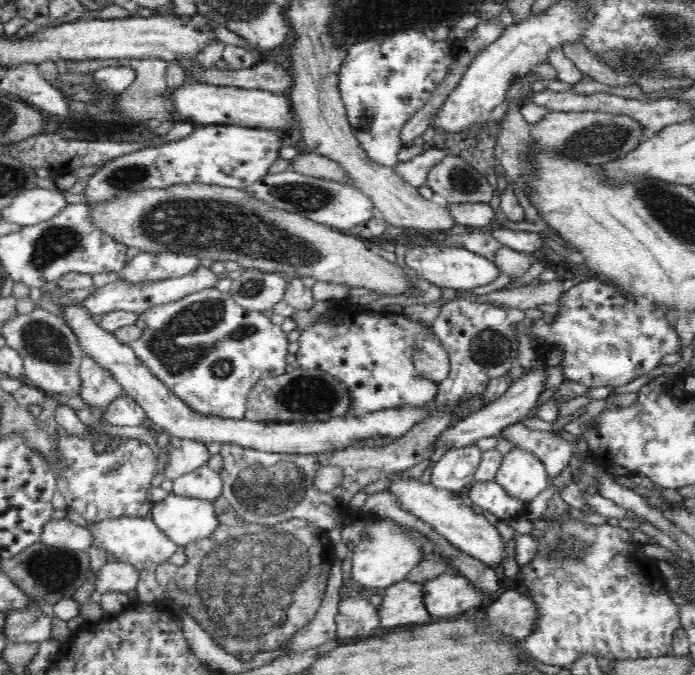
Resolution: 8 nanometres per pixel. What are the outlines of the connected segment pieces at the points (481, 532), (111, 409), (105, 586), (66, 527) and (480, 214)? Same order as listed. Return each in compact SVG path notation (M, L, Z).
M408 478L396 479L387 490L398 499L402 509L430 525L438 535L442 535L462 553L484 562L489 567L501 569L505 559L506 544L498 530L482 514L475 514L471 507L464 506L459 494L443 490L434 484L422 484L420 479Z
M125 394L110 403L103 420L110 426L147 425L144 409L133 398Z
M111 560L96 576L96 591L100 594L107 592L128 593L137 588L140 572L128 562Z
M68 519L50 520L42 528L42 538L39 542L50 547L65 547L70 550L89 551L92 548L94 537L78 524L74 524Z
M434 193L434 202L447 206L450 216L458 225L482 228L494 220L494 211L488 203L449 203L442 195Z

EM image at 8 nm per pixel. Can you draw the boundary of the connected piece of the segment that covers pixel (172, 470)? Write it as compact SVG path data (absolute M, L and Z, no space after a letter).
M172 437L167 445L164 478L174 480L184 476L210 460L210 453L203 442L187 438Z

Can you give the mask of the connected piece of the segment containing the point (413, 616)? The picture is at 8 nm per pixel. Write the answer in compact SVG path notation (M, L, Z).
M407 580L384 591L377 613L380 616L379 631L405 625L420 626L431 621L423 601L423 584Z

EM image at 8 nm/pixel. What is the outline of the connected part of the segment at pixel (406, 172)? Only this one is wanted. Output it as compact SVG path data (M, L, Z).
M430 145L422 154L414 156L407 162L399 162L394 169L412 186L426 185L429 170L447 156L444 150Z

